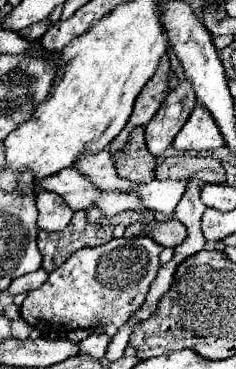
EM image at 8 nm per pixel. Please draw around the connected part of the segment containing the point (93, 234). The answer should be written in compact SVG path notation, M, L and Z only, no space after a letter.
M75 212L71 224L67 224L61 232L45 232L39 230L37 246L43 254L43 268L47 272L53 272L59 268L73 252L87 248L87 246L101 246L107 244L113 238L111 226L95 226L89 224L85 218L85 212Z

